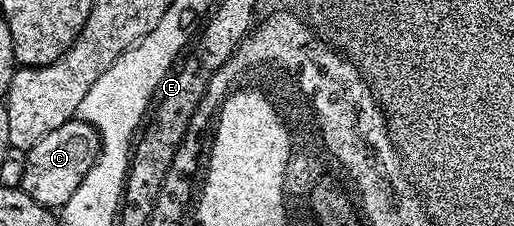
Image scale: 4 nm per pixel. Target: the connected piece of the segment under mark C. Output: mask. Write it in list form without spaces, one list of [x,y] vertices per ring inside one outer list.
[[[81,118],[67,120],[58,130],[50,130],[46,138],[38,138],[33,148],[27,149],[25,173],[19,188],[34,202],[53,210],[60,210],[63,204],[72,200],[72,195],[89,179],[92,165],[97,163],[100,150],[100,133],[91,123]]]

